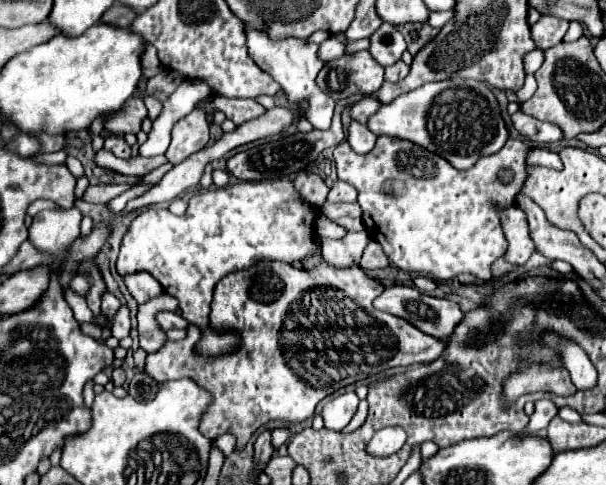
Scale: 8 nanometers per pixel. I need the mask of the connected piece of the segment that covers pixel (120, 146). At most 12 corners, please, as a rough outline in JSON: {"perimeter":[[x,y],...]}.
{"perimeter":[[121,134],[105,136],[105,148],[129,158],[131,148]]}

